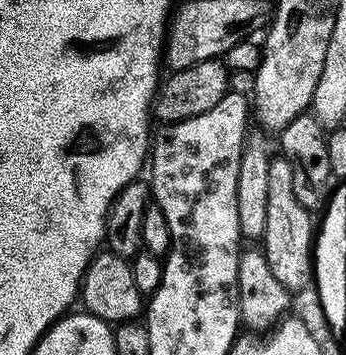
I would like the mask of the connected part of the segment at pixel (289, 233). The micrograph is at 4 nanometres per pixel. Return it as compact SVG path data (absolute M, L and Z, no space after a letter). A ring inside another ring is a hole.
M283 157L270 158L267 184L267 225L263 236L263 250L267 257L267 265L271 265L271 273L285 286L290 293L297 293L314 282L314 240L315 219L303 205L299 205L299 197L295 197L295 176L291 173L291 165Z

